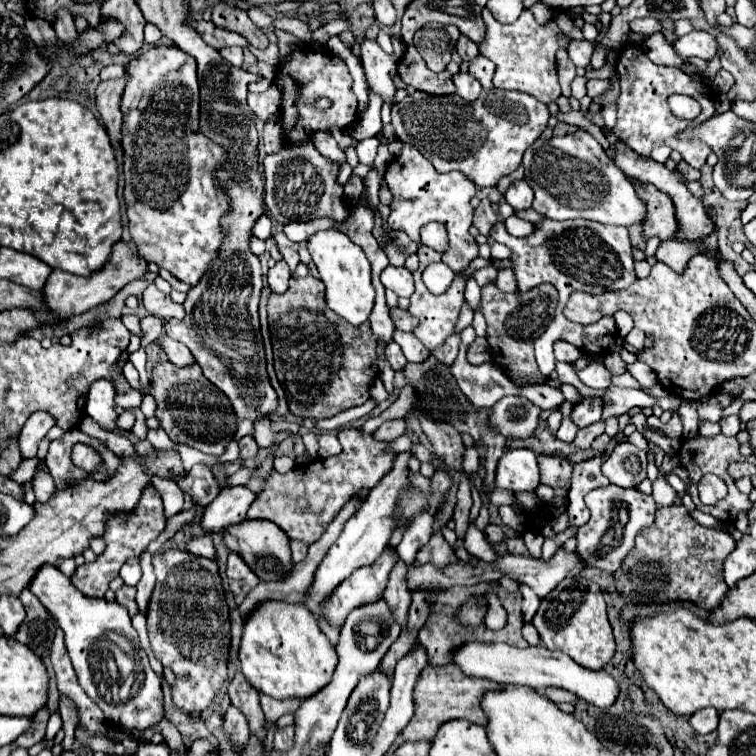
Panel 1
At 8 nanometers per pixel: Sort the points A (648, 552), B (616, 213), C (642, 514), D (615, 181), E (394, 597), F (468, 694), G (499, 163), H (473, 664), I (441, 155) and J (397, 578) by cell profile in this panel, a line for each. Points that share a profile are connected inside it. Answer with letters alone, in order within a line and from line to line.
A
B D
C
E J
F
G I
H

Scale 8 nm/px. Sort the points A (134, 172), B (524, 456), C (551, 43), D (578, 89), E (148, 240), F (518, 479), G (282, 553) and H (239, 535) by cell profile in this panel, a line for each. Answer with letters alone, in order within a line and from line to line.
A E
B F
C
D
G H

